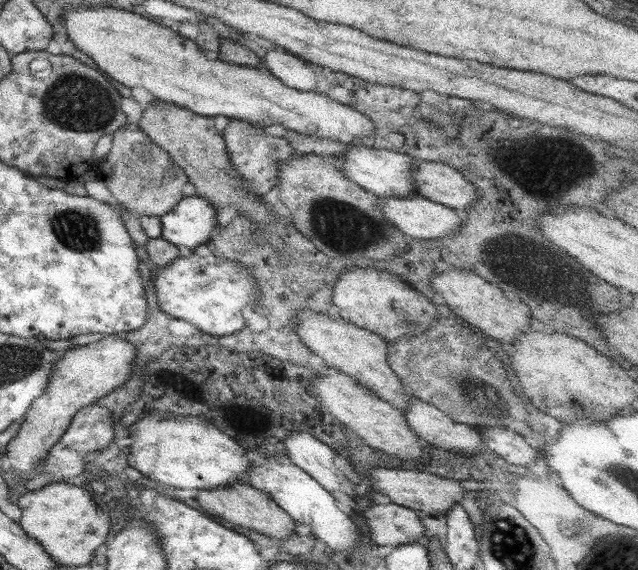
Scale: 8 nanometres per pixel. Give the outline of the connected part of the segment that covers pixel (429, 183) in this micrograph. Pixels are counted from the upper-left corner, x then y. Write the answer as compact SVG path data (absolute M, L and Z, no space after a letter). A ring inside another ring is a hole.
M418 162L412 172L412 181L417 196L450 209L461 211L479 198L473 183L439 162Z

